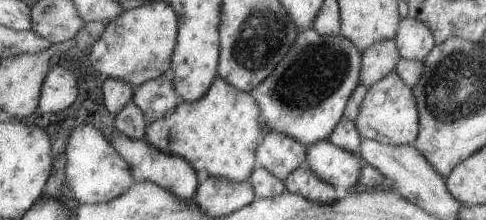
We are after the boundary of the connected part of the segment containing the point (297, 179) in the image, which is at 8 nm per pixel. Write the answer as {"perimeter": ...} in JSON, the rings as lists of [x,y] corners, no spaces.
{"perimeter":[[[306,165],[294,169],[284,179],[287,190],[302,195],[320,204],[330,204],[337,200],[335,188],[323,181],[311,168]]]}

